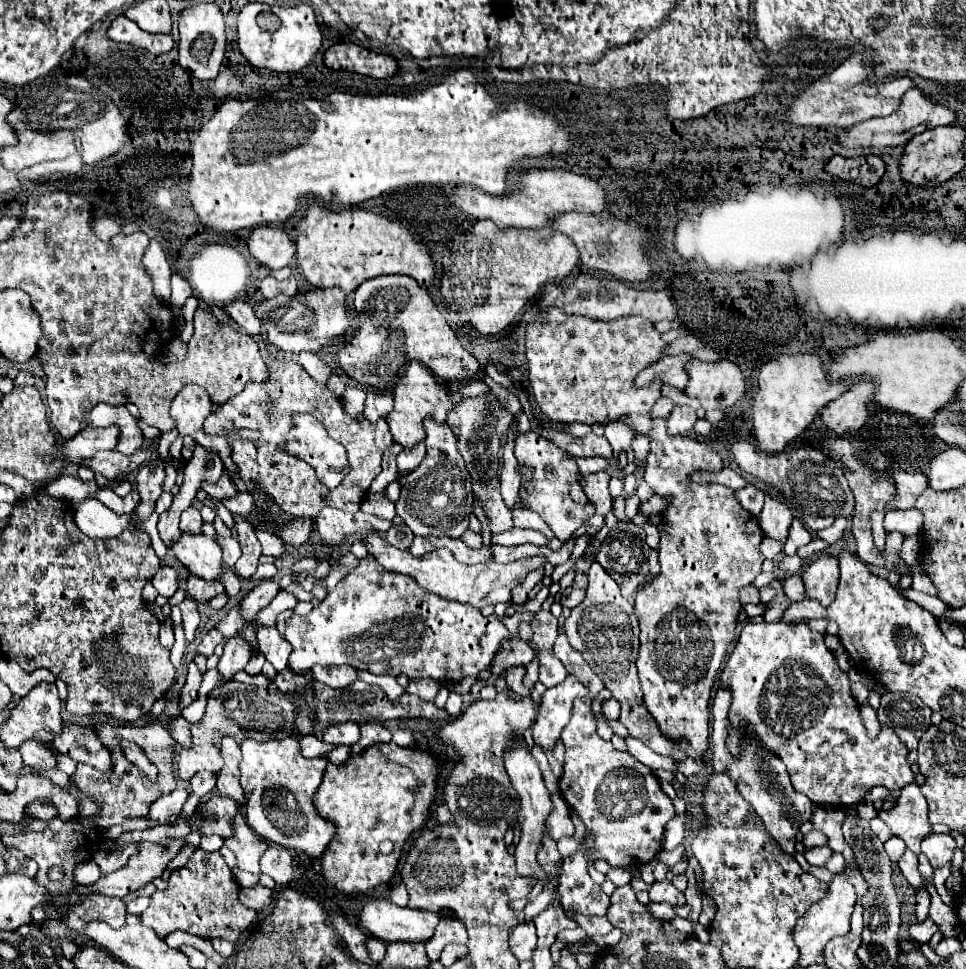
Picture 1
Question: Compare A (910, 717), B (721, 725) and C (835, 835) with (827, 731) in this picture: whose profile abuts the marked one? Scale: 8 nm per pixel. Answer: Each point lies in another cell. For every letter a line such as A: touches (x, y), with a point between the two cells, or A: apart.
A: touches (897, 736)
B: touches (788, 773)
C: touches (831, 805)

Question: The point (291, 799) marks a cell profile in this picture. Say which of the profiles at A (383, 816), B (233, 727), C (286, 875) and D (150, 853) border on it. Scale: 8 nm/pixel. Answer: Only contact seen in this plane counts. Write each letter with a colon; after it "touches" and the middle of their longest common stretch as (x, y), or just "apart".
A: touches (316, 808)
B: touches (268, 740)
C: touches (281, 846)
D: apart

